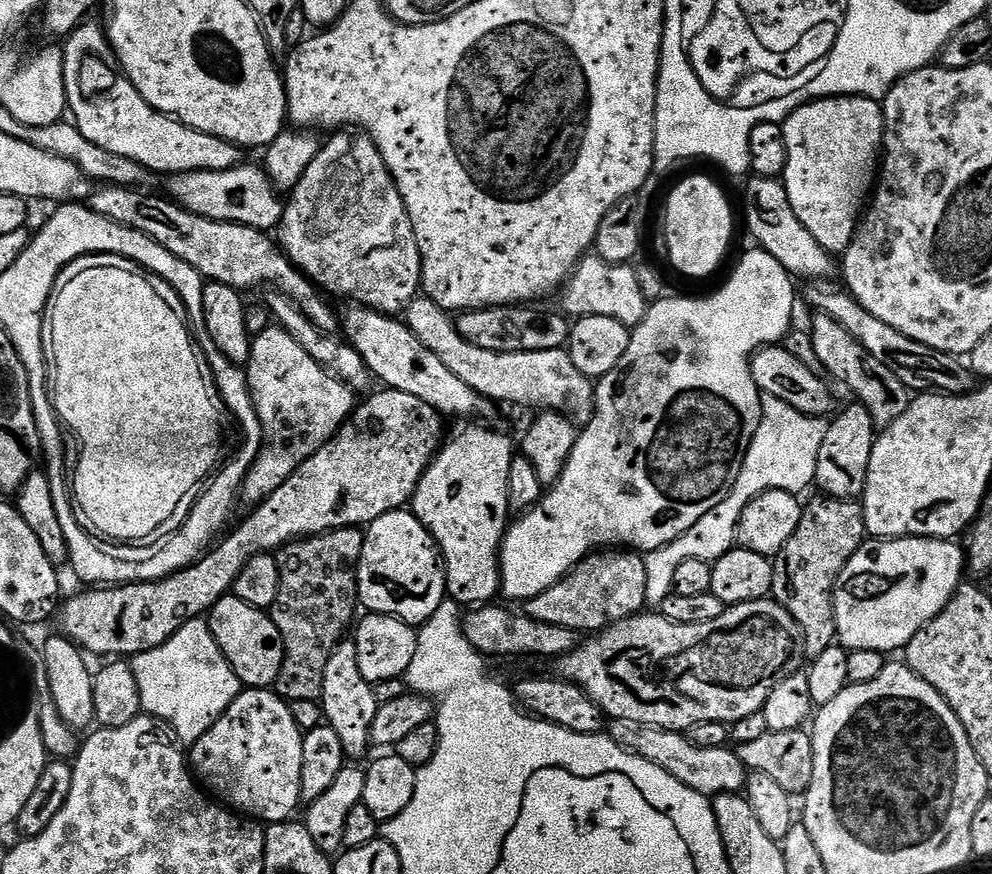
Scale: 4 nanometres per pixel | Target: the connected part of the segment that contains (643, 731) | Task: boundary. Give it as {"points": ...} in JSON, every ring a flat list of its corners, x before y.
{"points":[[612,720,607,725,606,732,614,743,621,744,627,752,633,752,654,762,654,766,662,766,666,774,678,778,678,782,690,786,690,790,698,790,698,794,703,796,711,798,727,792,740,792,745,787,744,763,731,747,706,750,694,746,694,742,690,742,684,732,668,732,664,728,655,728,649,724,629,720]]}

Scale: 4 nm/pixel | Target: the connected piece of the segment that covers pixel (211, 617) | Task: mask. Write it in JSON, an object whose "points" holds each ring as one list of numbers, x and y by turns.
{"points":[[229,594,207,613,206,628,245,689,271,689,275,685,282,670,284,643,282,634,278,634,278,626,274,626,271,615,265,609,250,606,250,602,242,602,242,598]]}

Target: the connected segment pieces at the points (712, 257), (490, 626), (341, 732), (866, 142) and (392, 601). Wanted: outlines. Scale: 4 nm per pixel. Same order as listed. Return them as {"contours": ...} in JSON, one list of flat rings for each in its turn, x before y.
{"contours":[[[688,176,668,196,664,204,664,244,668,247,668,260,684,276,700,280,708,276,724,260,728,243,732,240,732,208,724,192,708,176]],[[476,606,463,617,464,636,470,646,485,657,491,656,552,656,559,658,578,647,578,632,561,624,547,624,533,616,515,616,508,608,496,606]],[[345,638,330,654,330,662,326,662,326,674,322,682,322,694,319,698,322,705,322,716,327,727,338,734,338,742,344,747,345,757,360,756,370,748,370,726,374,722,374,714,378,707,376,689,362,678,362,670,358,670,356,646,351,639]],[[830,96,795,108,790,117,790,195,798,222,827,252,843,254,878,179,884,110,866,96]],[[397,510,382,514,364,532,364,545,360,555,360,565,356,567,356,595,359,603,368,607,369,613,378,616,393,616,402,622,419,626,425,624,438,606,446,599,448,578,444,574,444,561,440,547,427,528,411,511]]]}

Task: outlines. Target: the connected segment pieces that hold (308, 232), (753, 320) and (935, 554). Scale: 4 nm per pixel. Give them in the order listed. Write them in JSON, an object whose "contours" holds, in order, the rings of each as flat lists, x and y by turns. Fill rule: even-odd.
{"contours":[[[340,130,335,133,336,136,329,144,325,143,321,147,319,154,314,158,314,162,310,162,310,166,306,166,306,174,302,174,302,178,290,190,292,197,287,197,284,206,284,216,280,219,278,225,278,243,285,256,308,277,309,280,317,285,329,288,332,292,337,292,340,296,349,296,349,301,357,304,363,304,366,308,373,308,376,312,385,314,400,314,407,309,411,300,417,299,418,293,421,291,420,283,420,251,418,250,418,242,414,238,414,226,410,222,410,214,406,210,406,206,402,202,402,194,398,190,398,186,394,182,394,178,390,174,390,170,386,166,386,162,382,158,382,154,378,150,378,146,372,141,372,137,363,130]],[[753,247,753,252,748,252,736,264,732,277,717,290,713,296,704,296,701,300,683,300,680,296,672,296,669,300,660,300,649,303,648,311,640,319,640,323,631,329,632,337,630,346,626,346,626,354,622,354,622,362,610,370,610,374,601,376,595,385,596,406,592,410,592,421,587,426,579,429,576,445,566,462,564,472,556,483,551,485,540,498,540,503,528,509,519,518,511,521,510,527,504,534,504,542,500,546,500,587,502,596,508,600,521,600,527,602,535,596,540,596,548,588,553,588,563,576,569,575,585,557,591,556,597,550,608,550,615,546,620,550,635,550,640,554,647,554,664,548,670,542,674,542,702,514,710,514,726,494,734,486,738,474,742,470,744,455,752,444,754,434,760,425,760,418,764,415,760,405,762,395,760,387,752,377,752,357,762,348,776,346,793,327,792,315,796,312,796,296,798,300,798,288,794,285,792,277,769,252,763,248]],[[948,538,865,539,846,562,832,591,837,641,848,650,899,653,950,602,965,572,966,553]]]}

